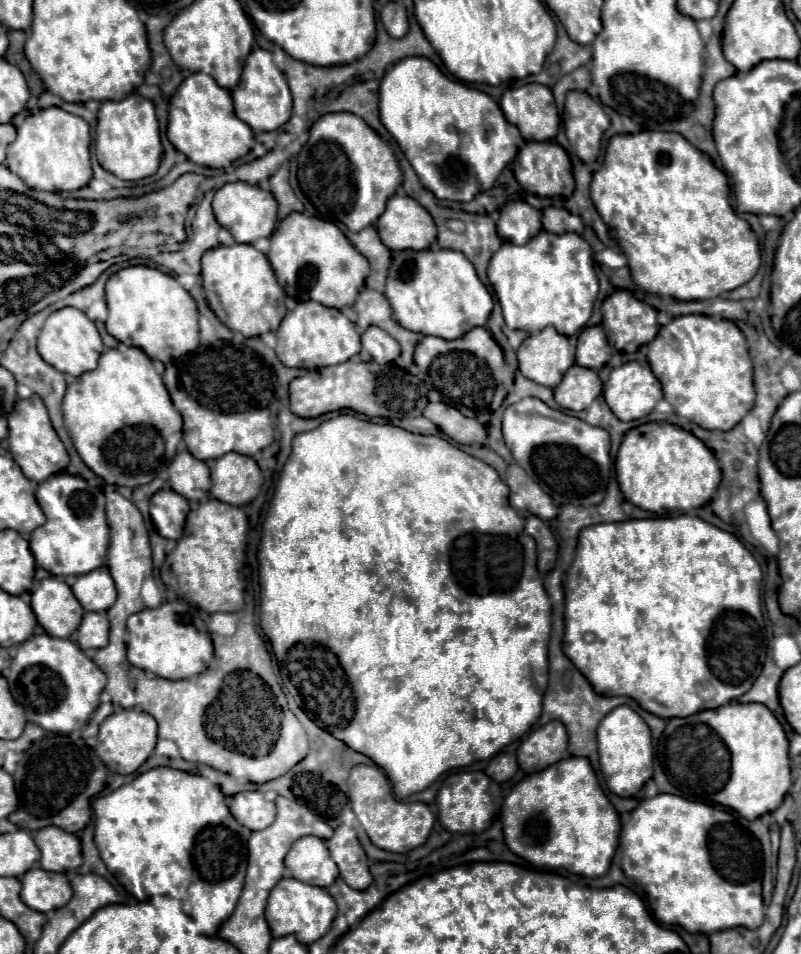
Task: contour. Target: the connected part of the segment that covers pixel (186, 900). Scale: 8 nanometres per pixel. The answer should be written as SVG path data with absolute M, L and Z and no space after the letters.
M154 768L154 770L148 770L140 776L136 776L130 784L124 784L120 786L118 790L114 790L112 794L108 796L100 796L96 798L92 804L92 811L95 823L94 830L94 842L100 850L100 856L104 860L104 864L110 873L121 883L130 894L135 898L137 904L140 902L148 902L150 898L154 898L156 894L166 894L166 896L172 896L172 898L178 898L182 900L184 904L184 912L198 924L198 932L204 934L204 936L216 936L218 928L222 926L222 922L228 920L228 916L234 912L236 908L236 902L242 894L242 886L244 886L244 874L246 874L248 848L246 848L246 842L250 838L250 830L240 826L234 816L230 814L228 806L226 806L226 798L224 794L220 792L220 788L216 788L212 782L208 782L206 778L198 776L198 774L188 774L188 772L182 772L182 770L174 770L174 768Z

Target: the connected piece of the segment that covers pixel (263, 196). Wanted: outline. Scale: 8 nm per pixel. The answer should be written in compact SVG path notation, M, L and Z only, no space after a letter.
M246 182L224 184L220 190L216 190L214 200L212 200L212 210L214 210L218 224L222 228L226 228L236 238L236 242L242 242L242 244L252 244L258 238L270 236L278 222L274 196L262 188L246 184Z

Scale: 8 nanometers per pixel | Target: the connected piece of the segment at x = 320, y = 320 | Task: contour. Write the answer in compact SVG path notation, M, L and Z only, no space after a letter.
M312 300L298 304L284 316L280 328L276 330L276 338L276 354L280 362L296 368L336 366L360 352L360 334L356 332L356 326L340 310L316 304Z

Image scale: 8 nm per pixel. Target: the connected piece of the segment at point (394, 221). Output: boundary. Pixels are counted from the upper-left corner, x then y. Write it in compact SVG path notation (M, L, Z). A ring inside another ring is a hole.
M392 196L374 227L390 250L424 250L436 240L432 216L410 196Z

